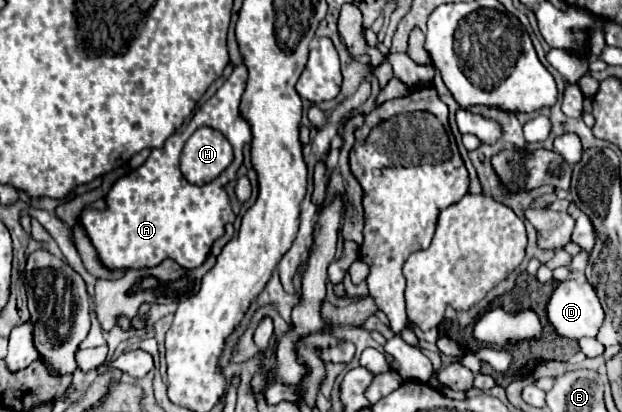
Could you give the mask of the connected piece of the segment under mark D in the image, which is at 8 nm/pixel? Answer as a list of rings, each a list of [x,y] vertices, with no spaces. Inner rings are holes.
[[[566,279],[556,285],[546,305],[546,317],[548,323],[554,327],[556,335],[572,341],[578,341],[582,337],[596,337],[598,329],[604,323],[604,311],[594,287],[588,281],[578,281],[578,279]]]

